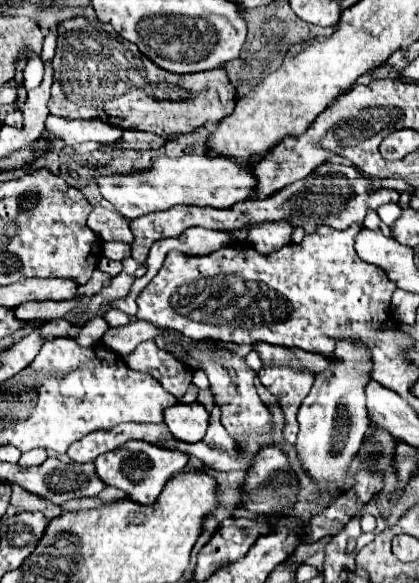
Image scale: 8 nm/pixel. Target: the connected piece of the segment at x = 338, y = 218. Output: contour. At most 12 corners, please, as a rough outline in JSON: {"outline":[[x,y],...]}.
{"outline":[[344,164],[228,210],[174,206],[130,220],[132,258],[186,228],[288,220],[346,230],[400,192]]}

